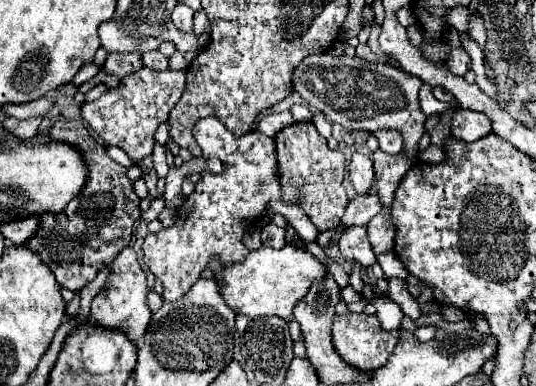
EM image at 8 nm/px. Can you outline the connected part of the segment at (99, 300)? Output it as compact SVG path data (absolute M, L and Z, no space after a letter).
M125 246L119 252L119 256L113 260L105 286L91 302L91 318L89 320L97 322L105 328L121 328L137 344L143 338L143 334L149 326L149 320L151 320L151 310L147 306L147 292L149 292L147 278L145 278L145 272L137 260L137 254L131 246Z

